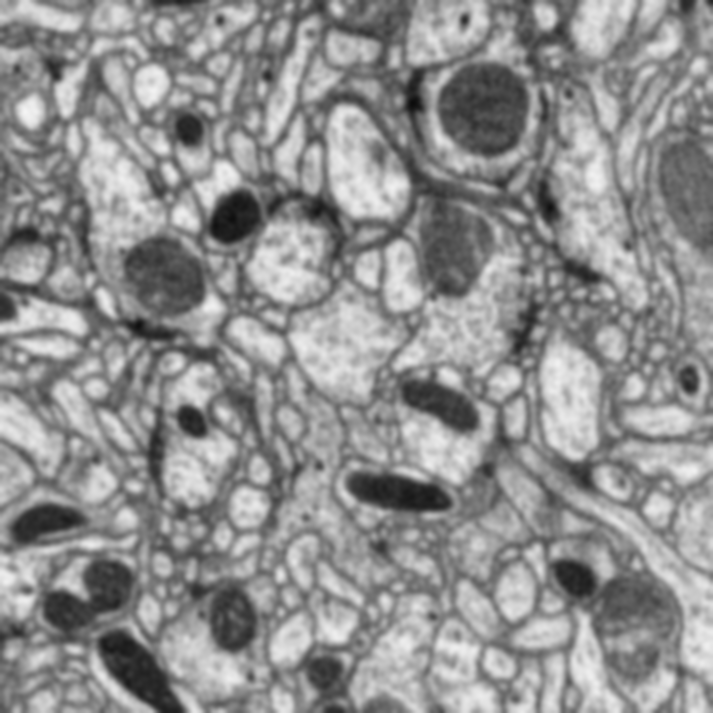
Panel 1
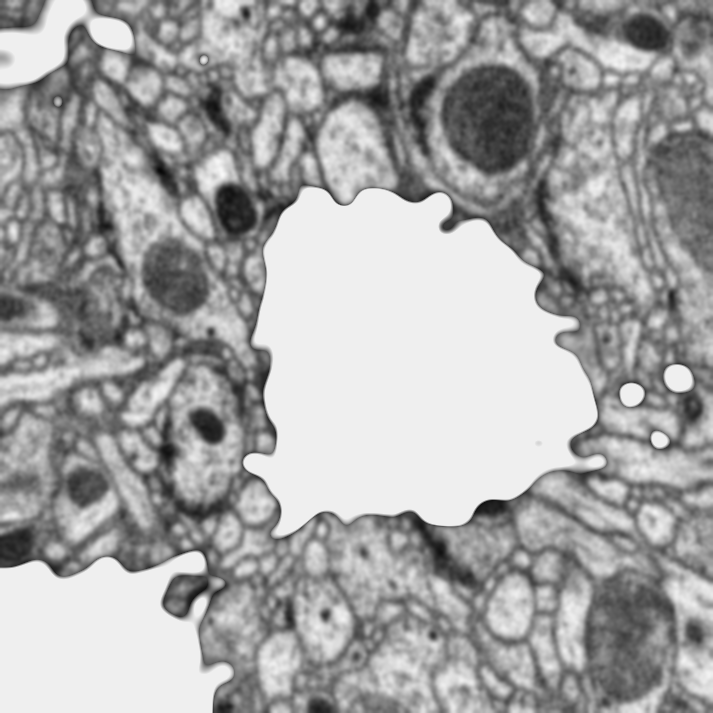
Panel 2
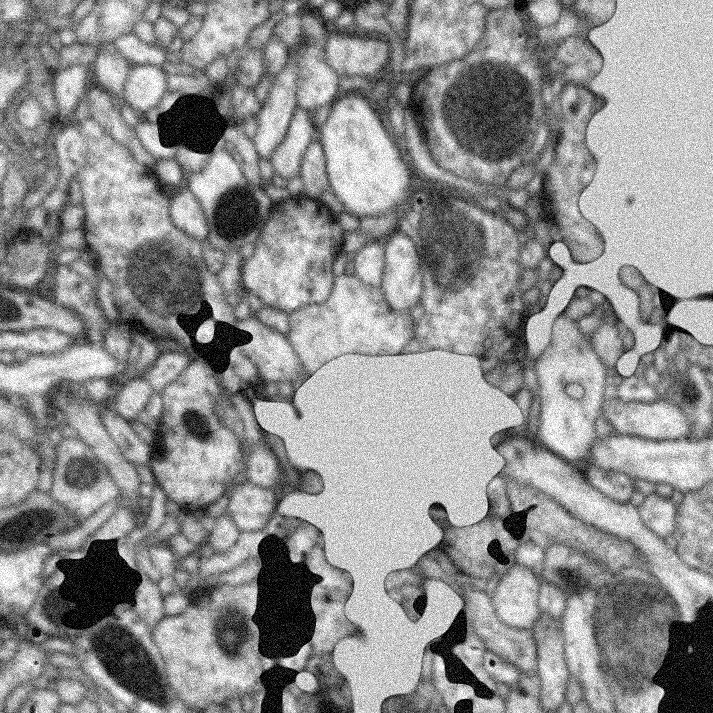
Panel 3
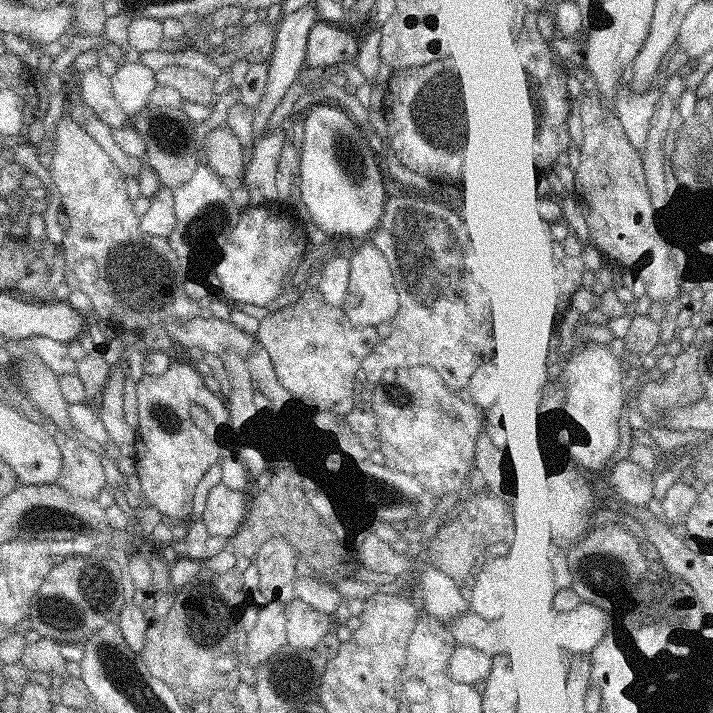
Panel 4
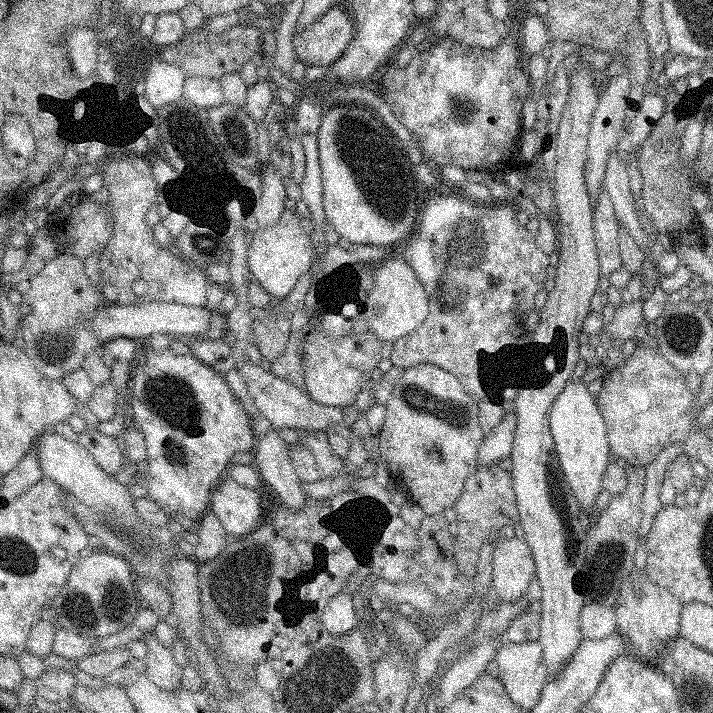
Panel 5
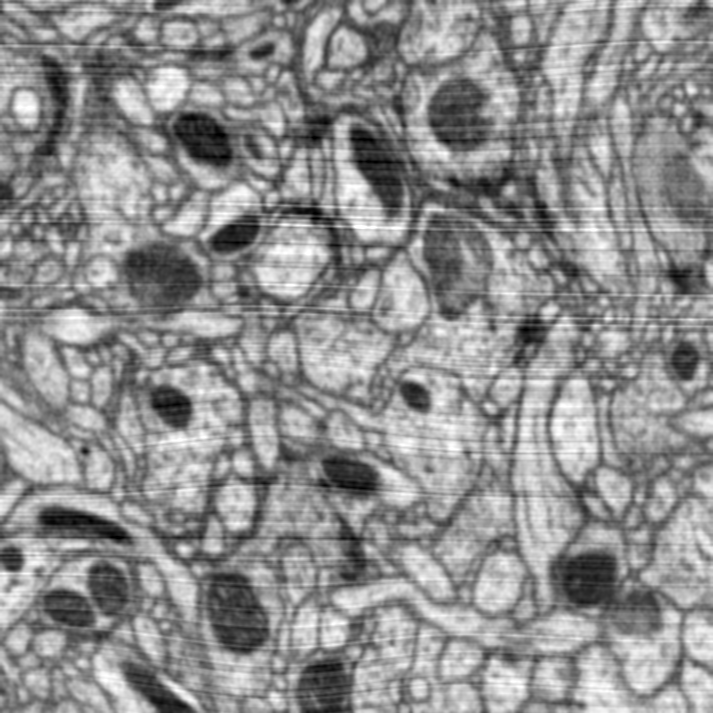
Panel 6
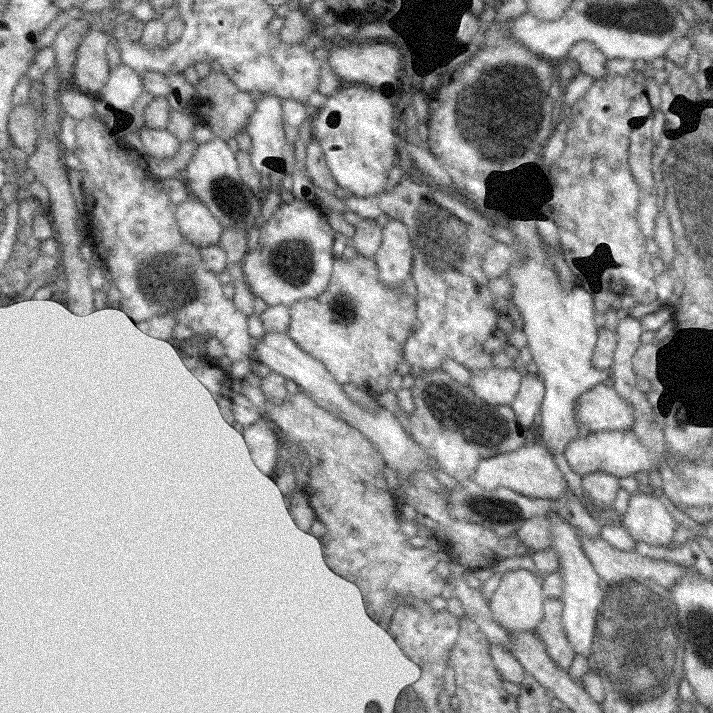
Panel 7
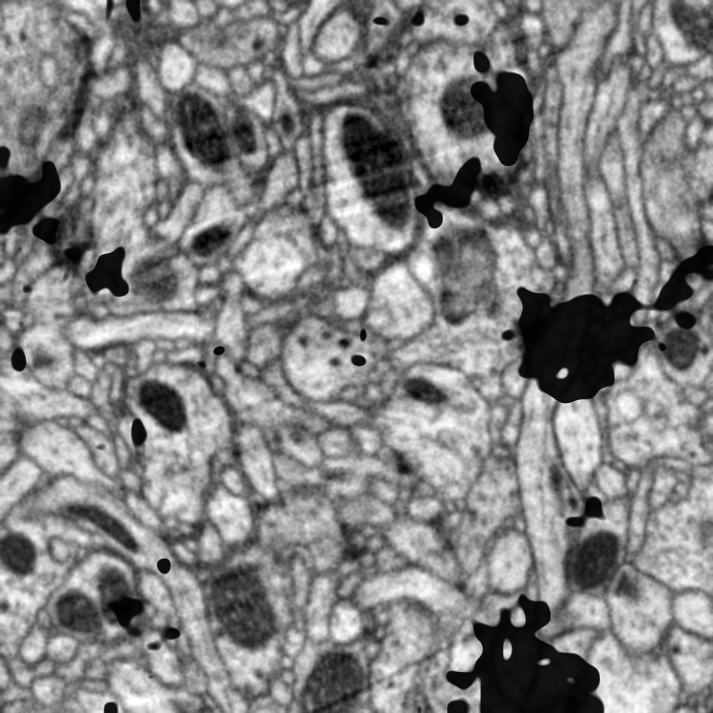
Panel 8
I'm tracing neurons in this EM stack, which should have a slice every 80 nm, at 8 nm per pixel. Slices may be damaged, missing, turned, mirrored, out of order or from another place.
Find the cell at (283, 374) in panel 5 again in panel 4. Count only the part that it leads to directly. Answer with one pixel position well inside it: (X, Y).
(429, 432)

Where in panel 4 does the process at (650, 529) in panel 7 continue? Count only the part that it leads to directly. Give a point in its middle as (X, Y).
(675, 505)

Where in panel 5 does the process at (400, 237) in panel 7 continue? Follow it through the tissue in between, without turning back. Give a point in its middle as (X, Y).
(398, 304)

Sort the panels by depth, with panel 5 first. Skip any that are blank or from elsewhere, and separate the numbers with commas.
5, 8, 6, 4, 1, 3, 2, 7

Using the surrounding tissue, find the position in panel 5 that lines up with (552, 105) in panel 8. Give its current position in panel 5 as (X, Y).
(556, 103)

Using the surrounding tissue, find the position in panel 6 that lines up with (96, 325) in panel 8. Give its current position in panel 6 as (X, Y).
(95, 317)

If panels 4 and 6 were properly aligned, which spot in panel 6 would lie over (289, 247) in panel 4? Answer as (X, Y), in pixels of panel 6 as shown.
(328, 250)

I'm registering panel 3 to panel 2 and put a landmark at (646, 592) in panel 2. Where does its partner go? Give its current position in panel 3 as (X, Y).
(651, 592)

